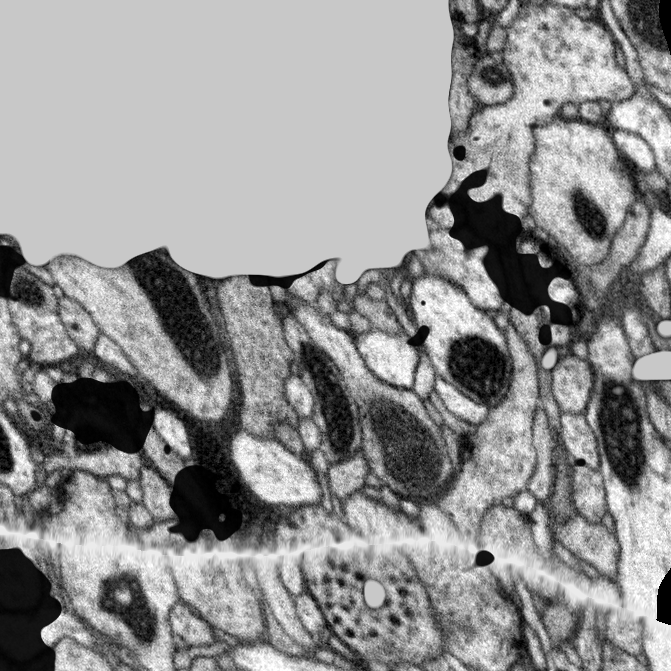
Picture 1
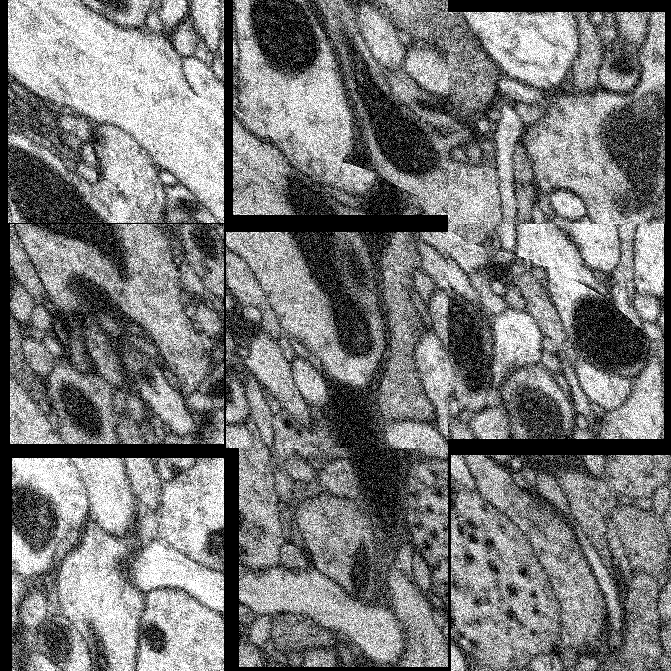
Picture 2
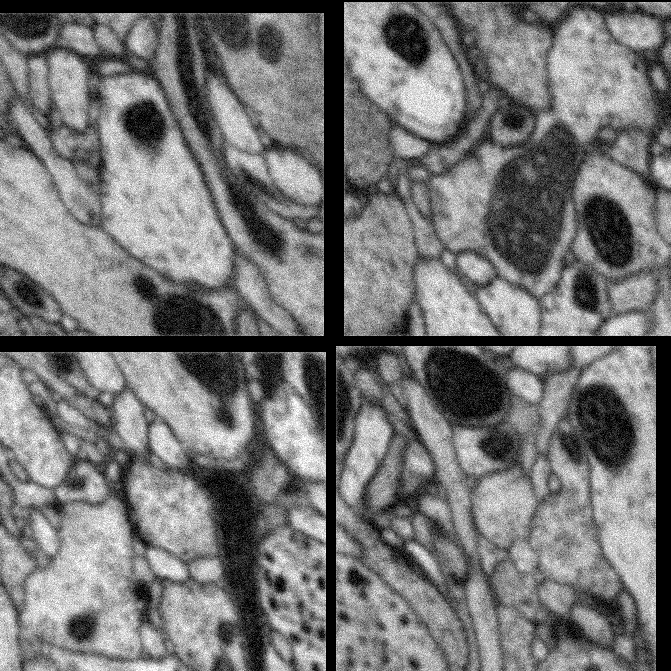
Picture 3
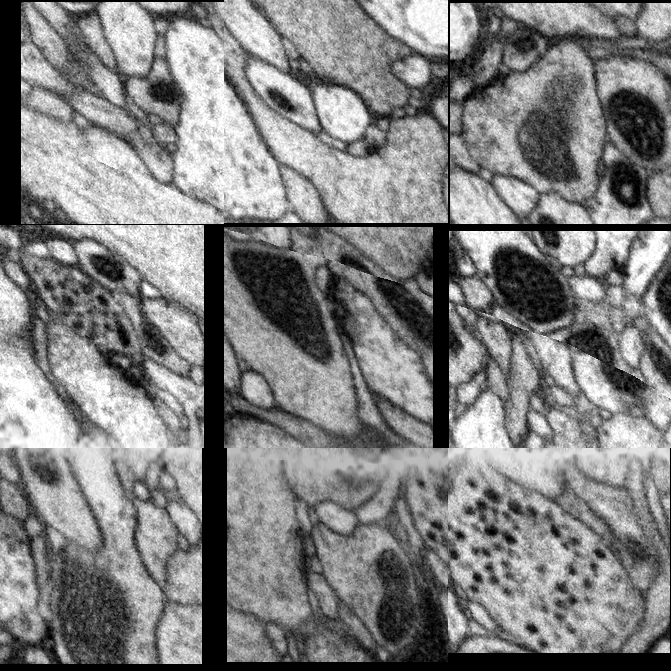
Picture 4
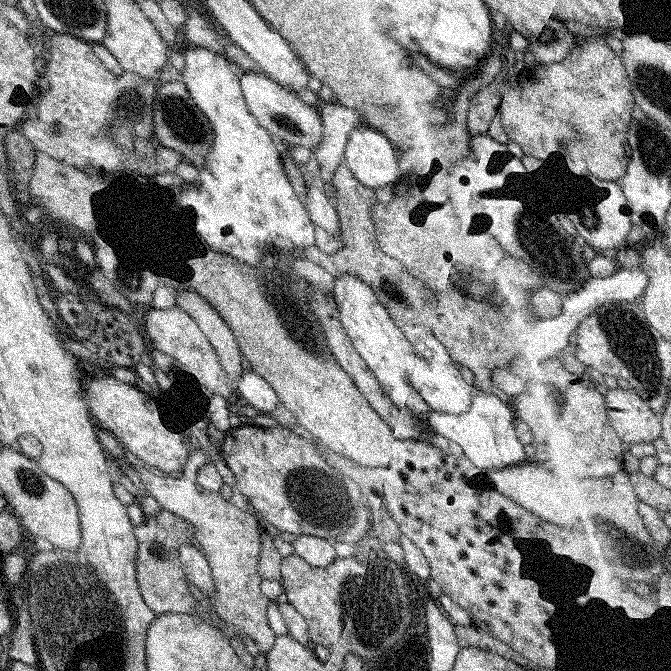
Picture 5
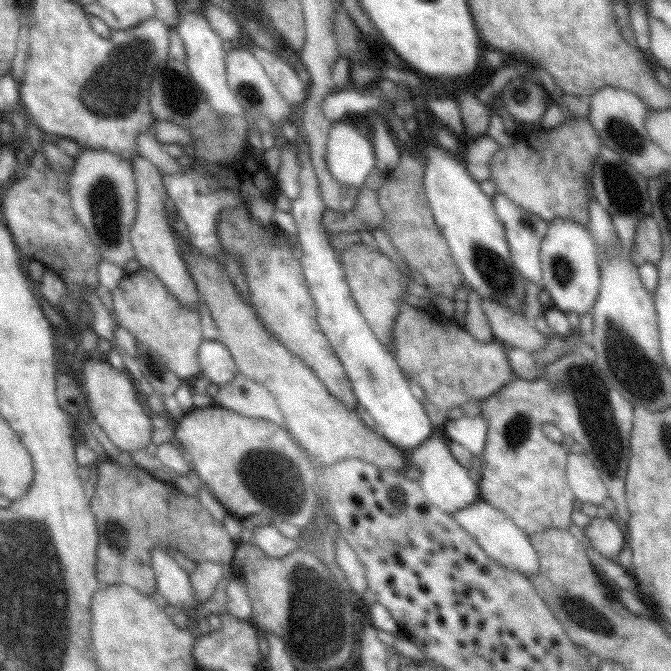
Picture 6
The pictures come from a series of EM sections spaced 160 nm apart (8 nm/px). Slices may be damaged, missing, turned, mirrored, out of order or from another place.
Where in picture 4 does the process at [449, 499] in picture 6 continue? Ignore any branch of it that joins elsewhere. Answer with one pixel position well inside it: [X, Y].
[480, 437]

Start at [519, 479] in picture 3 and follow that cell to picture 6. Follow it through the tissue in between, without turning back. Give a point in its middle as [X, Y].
[588, 489]

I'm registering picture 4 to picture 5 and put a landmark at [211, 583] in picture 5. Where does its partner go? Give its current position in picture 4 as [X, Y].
[241, 557]

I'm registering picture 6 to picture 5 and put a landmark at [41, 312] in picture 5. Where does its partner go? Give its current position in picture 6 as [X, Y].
[13, 274]

